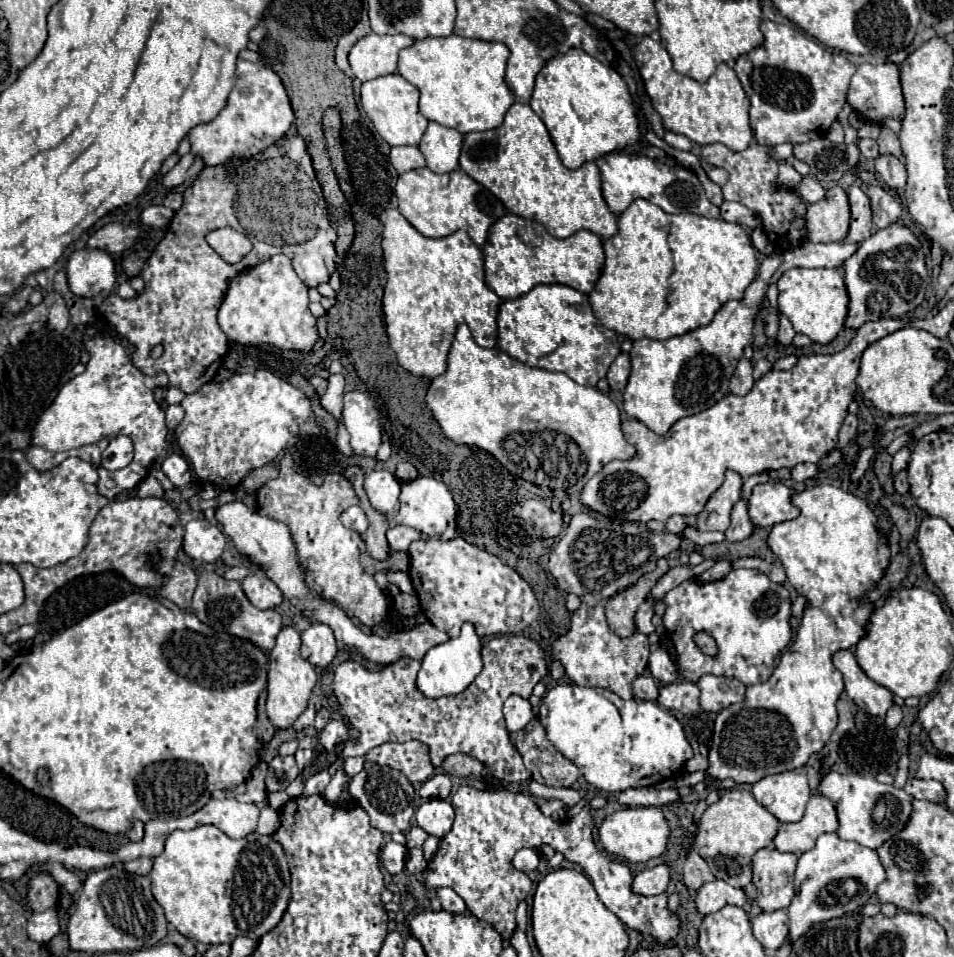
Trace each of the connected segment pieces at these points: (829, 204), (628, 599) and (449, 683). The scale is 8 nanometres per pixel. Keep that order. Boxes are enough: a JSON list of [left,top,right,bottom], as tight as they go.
[[807,189,851,243],[605,559,669,637],[417,623,481,697]]

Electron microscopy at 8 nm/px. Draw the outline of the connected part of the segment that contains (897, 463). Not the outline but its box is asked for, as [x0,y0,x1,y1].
[891,447,911,473]

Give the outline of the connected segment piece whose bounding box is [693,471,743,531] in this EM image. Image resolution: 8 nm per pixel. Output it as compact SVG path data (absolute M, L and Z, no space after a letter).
M727 471L725 483L709 497L693 527L697 531L725 531L729 527L729 513L733 505L741 499L741 485L743 479L737 473Z

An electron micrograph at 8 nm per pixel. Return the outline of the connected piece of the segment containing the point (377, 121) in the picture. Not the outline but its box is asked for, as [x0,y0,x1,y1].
[361,73,429,145]

